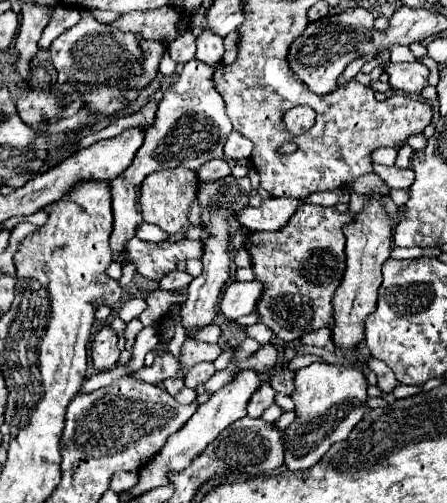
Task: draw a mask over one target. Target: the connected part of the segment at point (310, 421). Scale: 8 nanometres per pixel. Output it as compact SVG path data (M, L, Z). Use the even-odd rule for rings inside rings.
M312 363L302 367L294 379L294 393L290 395L296 409L296 419L284 431L284 465L290 471L310 469L336 443L344 441L354 425L362 419L368 399L368 383L358 367Z

